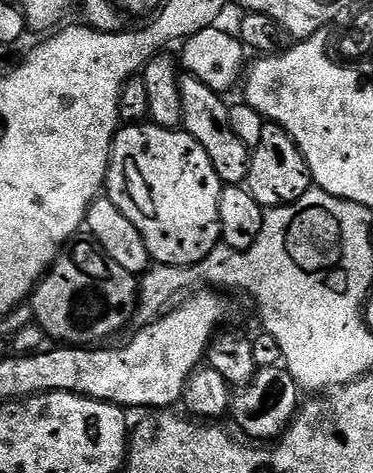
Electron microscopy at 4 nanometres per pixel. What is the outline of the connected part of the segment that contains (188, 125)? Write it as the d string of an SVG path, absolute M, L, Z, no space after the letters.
M189 76L179 81L180 100L182 101L182 124L185 130L208 152L208 160L212 160L212 168L216 168L216 176L220 176L223 186L242 186L248 176L251 150L232 132L230 106L223 95L218 94L208 84Z

